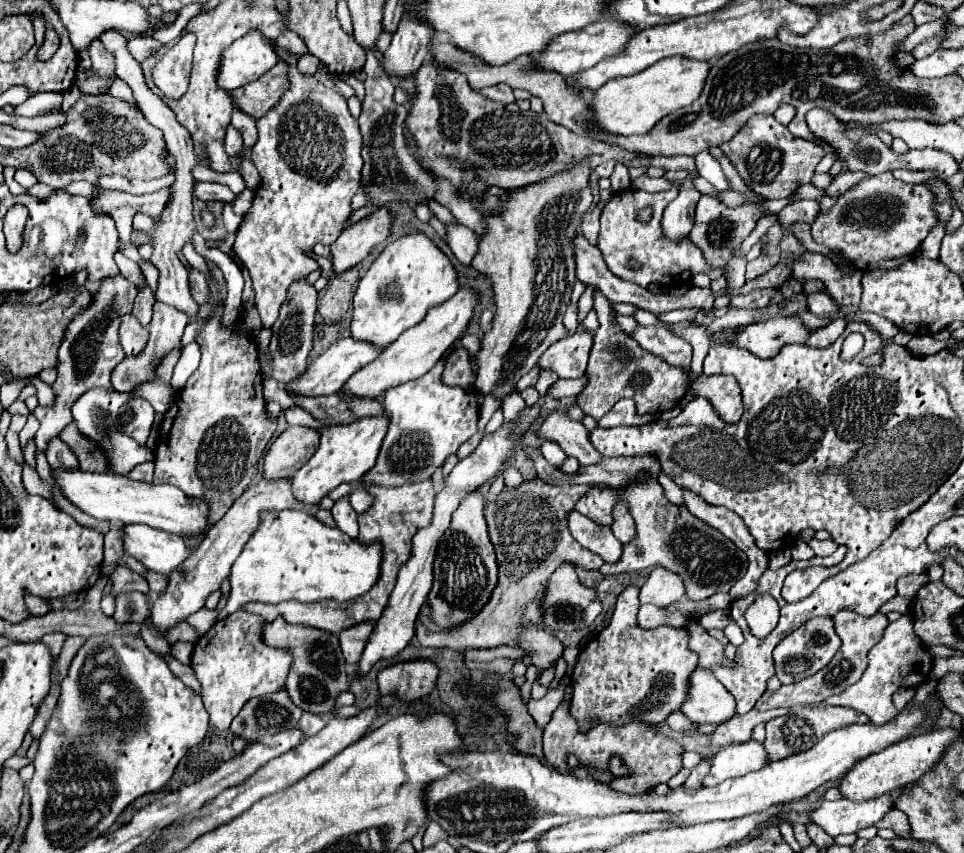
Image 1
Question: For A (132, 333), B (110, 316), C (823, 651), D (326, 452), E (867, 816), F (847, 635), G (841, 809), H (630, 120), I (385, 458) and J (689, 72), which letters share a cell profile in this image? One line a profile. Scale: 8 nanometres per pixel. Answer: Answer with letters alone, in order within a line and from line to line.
A
B
C
D
E G
F
H J
I

